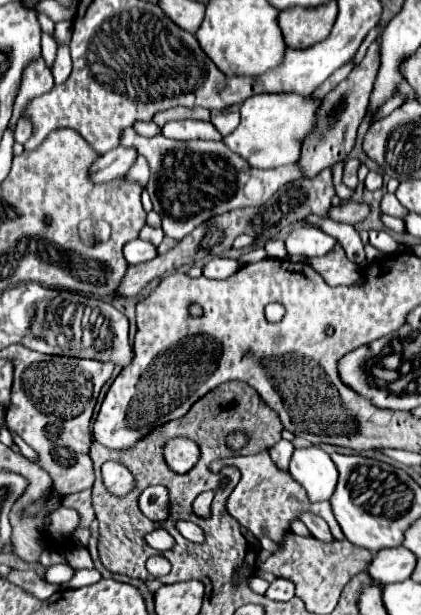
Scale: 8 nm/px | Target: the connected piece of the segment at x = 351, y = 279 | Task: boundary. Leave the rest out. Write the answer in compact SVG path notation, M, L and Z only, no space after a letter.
M336 245L336 249L332 249L328 255L324 257L316 257L310 263L320 275L322 279L330 285L330 287L338 287L338 285L360 285L360 275L362 271L358 269L358 265L354 265L352 261L346 259L344 249L340 245Z

